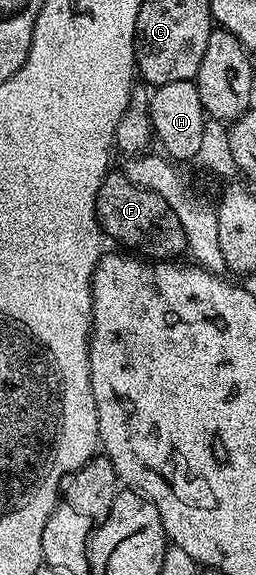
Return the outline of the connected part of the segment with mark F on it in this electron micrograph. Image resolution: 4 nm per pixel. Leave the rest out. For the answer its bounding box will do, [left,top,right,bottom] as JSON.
[97,171,187,260]

